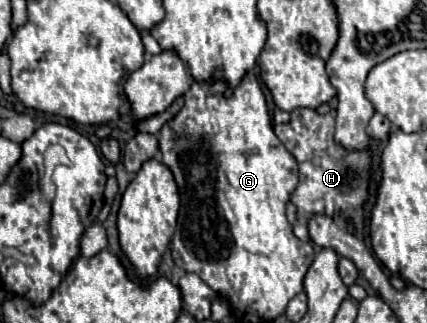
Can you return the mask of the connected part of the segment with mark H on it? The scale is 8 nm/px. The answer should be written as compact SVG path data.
M295 108L287 124L275 124L275 134L299 164L299 184L291 194L291 202L297 206L297 218L303 226L313 214L327 214L331 218L345 214L347 220L353 220L357 228L361 228L363 212L359 210L367 198L371 168L369 152L349 152L339 148L333 140L333 128L335 110L317 114L317 110L311 108Z

